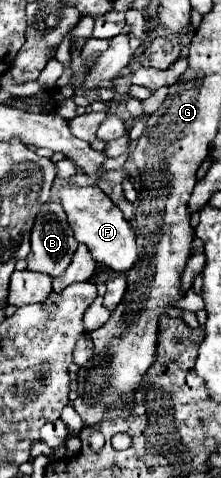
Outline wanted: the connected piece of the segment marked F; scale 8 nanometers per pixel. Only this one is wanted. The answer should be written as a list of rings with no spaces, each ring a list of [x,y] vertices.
[[[98,185],[66,187],[60,193],[60,203],[68,215],[68,223],[74,231],[74,237],[78,239],[78,243],[90,249],[96,263],[102,263],[120,275],[130,271],[130,267],[138,263],[140,253],[132,225],[124,219],[122,211],[110,201],[110,197]]]

